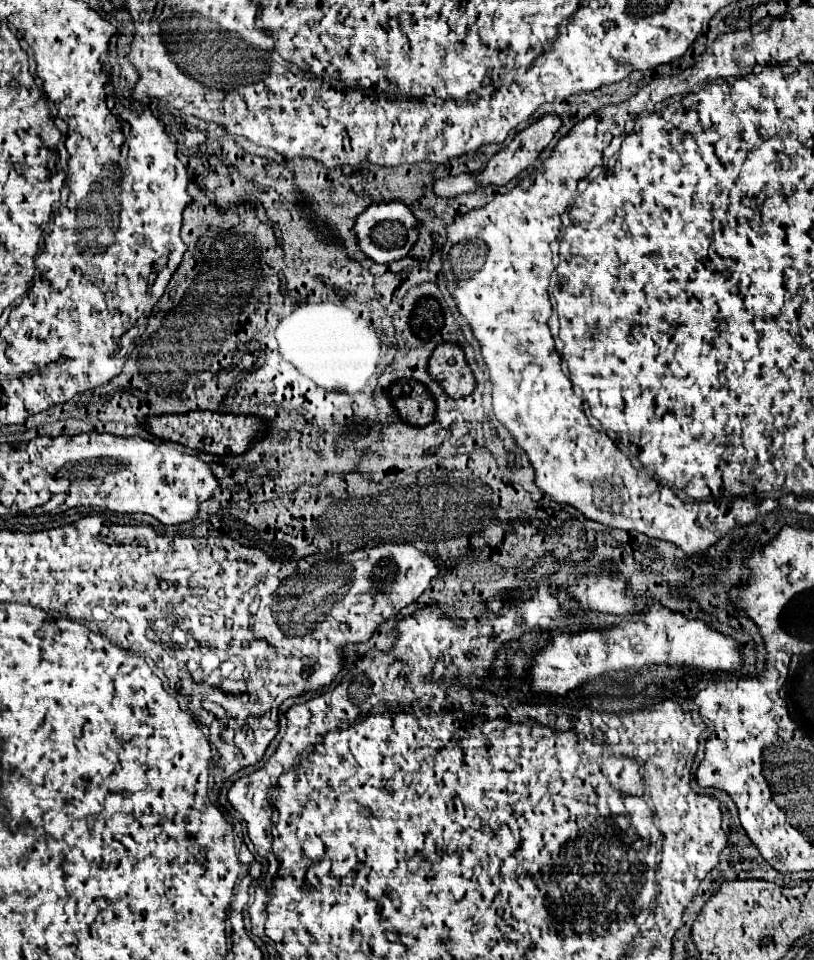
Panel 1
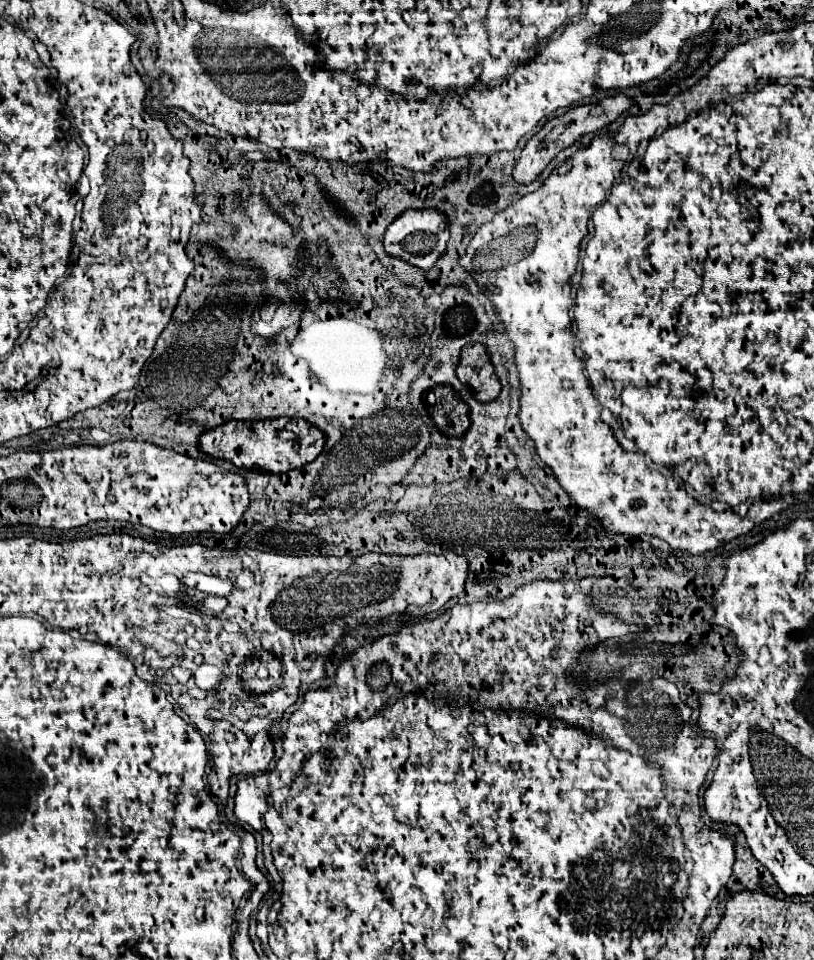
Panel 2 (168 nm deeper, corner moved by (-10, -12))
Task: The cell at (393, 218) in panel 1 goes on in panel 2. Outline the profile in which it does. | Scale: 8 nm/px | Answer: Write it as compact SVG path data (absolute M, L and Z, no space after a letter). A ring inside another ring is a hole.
M409 209L403 211L385 231L383 235L383 247L385 253L391 257L399 257L401 261L419 267L419 269L431 269L433 263L443 255L445 245L449 239L449 225L445 217L435 209Z

